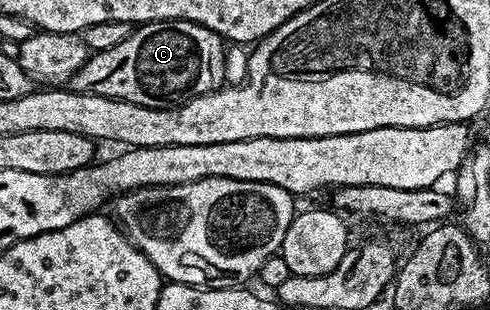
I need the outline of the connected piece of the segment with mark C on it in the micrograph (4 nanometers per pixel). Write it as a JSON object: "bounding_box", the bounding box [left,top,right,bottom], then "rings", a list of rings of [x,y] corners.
{"bounding_box":[68,20,225,108],"rings":[[[152,20],[148,24],[139,24],[128,34],[128,38],[124,38],[124,42],[120,42],[117,46],[112,46],[112,50],[104,50],[103,52],[95,52],[84,62],[84,66],[80,66],[77,74],[70,79],[68,85],[69,91],[83,92],[84,94],[100,94],[104,98],[116,98],[124,102],[132,102],[136,106],[148,106],[149,108],[176,108],[180,104],[186,103],[187,100],[203,96],[214,91],[215,88],[223,87],[225,78],[225,62],[223,60],[224,41],[212,30],[208,30],[204,26],[200,26],[191,20]]]}

